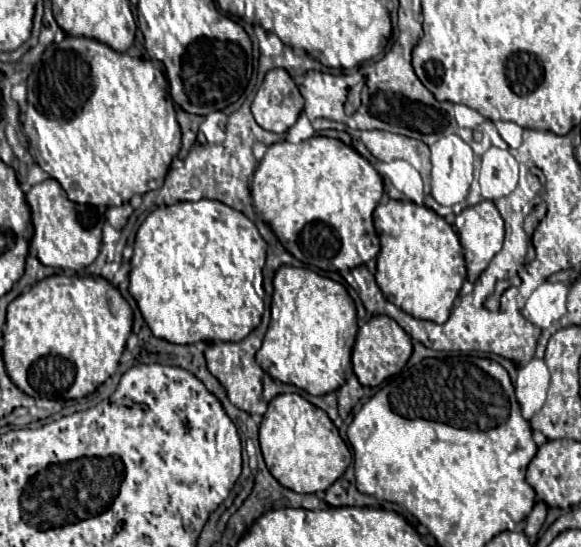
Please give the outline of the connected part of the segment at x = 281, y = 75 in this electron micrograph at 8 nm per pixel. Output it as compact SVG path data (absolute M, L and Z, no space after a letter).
M271 69L255 99L253 99L255 121L273 133L285 133L299 117L303 109L303 97L285 69Z

